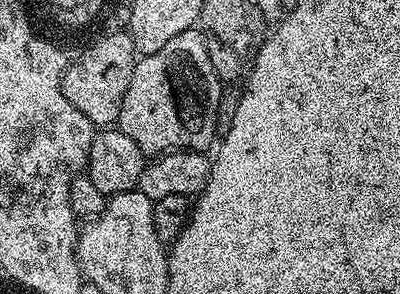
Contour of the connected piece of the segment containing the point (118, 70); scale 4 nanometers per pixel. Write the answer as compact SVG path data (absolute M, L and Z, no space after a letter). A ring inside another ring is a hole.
M125 30L115 35L106 35L98 39L87 51L78 55L78 60L67 66L62 75L64 97L96 125L114 125L118 122L120 105L124 105L124 93L128 93L128 81L132 81L136 52L133 37Z

